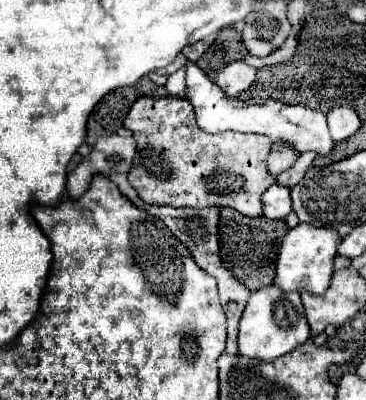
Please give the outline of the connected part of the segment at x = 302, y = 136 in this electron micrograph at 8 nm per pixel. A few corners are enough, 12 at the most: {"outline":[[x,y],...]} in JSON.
{"outline":[[194,62],[186,98],[208,134],[256,132],[330,154],[326,114],[230,98]]}

